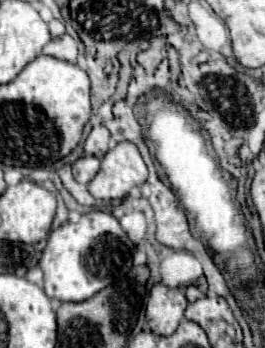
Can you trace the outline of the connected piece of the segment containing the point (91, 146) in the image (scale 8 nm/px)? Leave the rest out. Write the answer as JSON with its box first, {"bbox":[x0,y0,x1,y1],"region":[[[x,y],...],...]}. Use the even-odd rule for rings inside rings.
{"bbox":[84,125,110,159],"region":[[[98,125],[90,131],[86,143],[84,143],[84,153],[86,155],[94,155],[98,159],[102,159],[110,149],[110,133],[106,127]]]}

